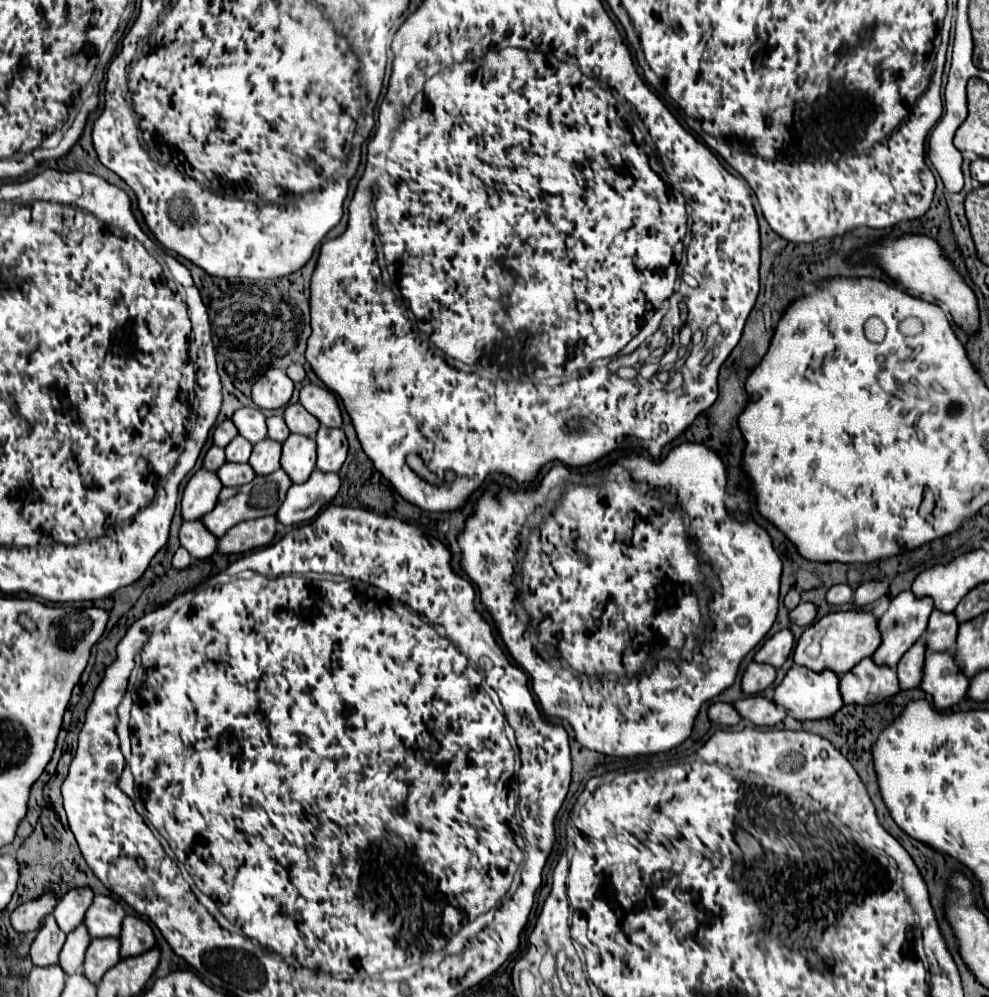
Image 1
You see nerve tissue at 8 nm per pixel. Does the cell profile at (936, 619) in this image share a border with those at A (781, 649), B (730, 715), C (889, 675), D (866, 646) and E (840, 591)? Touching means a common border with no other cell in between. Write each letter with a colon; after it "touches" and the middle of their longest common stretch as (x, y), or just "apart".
A: apart
B: apart
C: apart
D: apart
E: apart

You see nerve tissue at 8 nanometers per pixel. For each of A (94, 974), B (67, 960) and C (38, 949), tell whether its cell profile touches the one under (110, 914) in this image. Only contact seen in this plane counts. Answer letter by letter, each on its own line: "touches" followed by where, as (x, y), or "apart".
A: touches (105, 936)
B: touches (87, 930)
C: apart

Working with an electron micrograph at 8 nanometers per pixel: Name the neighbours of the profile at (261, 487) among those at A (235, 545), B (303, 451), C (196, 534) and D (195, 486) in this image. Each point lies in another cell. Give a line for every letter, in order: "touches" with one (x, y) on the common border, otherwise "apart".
A: touches (245, 521)
B: touches (287, 474)
C: touches (209, 529)
D: touches (215, 504)

